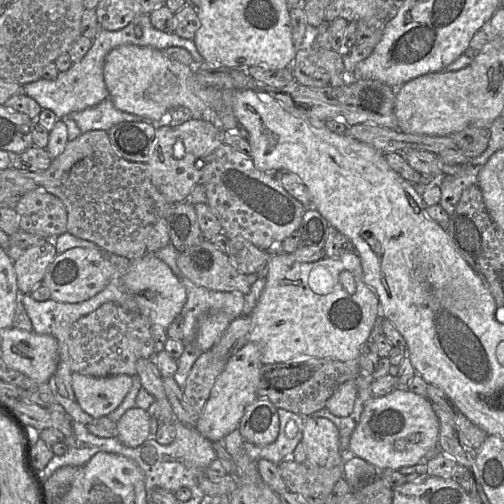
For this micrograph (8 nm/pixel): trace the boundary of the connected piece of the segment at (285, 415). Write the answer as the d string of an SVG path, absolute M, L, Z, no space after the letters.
M277 408L280 431L277 439L268 445L258 446L244 441L244 449L253 461L269 460L281 463L286 456L293 454L296 446L302 442L305 418L297 413Z

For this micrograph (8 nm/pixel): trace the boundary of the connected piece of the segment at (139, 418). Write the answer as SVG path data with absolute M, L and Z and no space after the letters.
M134 407L127 410L117 422L117 438L128 447L138 447L150 437L150 416Z

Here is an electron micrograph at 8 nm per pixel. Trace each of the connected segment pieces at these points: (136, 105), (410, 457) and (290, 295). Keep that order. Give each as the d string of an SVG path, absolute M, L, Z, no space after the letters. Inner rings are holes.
M125 44L112 49L107 54L103 67L104 81L109 92L109 98L118 110L142 116L153 122L157 122L160 120L166 121L170 109L182 106L189 110L191 118L193 119L203 119L217 123L214 111L199 95L200 90L213 87L203 87L196 80L194 72L194 68L168 58L159 49L133 44Z
M395 389L391 393L374 397L364 405L348 449L349 455L364 459L379 471L399 470L413 466L438 447L440 424L434 405L427 397L409 390Z
M277 249L268 251L269 258L266 266L268 267L268 276L266 278L265 288L259 298L257 305L250 314L252 326L248 335L248 341L259 345L261 349L262 364L272 364L277 362L286 362L294 358L319 358L338 361L358 361L362 346L368 340L374 327L374 323L379 316L379 299L375 291L364 282L363 271L359 256L354 252L341 257L326 257L317 262L298 262L293 254L286 254ZM348 271L354 278L356 291L348 293L340 281L340 274Z

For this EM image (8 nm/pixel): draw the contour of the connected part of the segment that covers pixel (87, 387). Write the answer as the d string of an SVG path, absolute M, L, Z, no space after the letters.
M72 372L72 388L80 407L93 418L116 410L132 387L132 376L94 377Z

